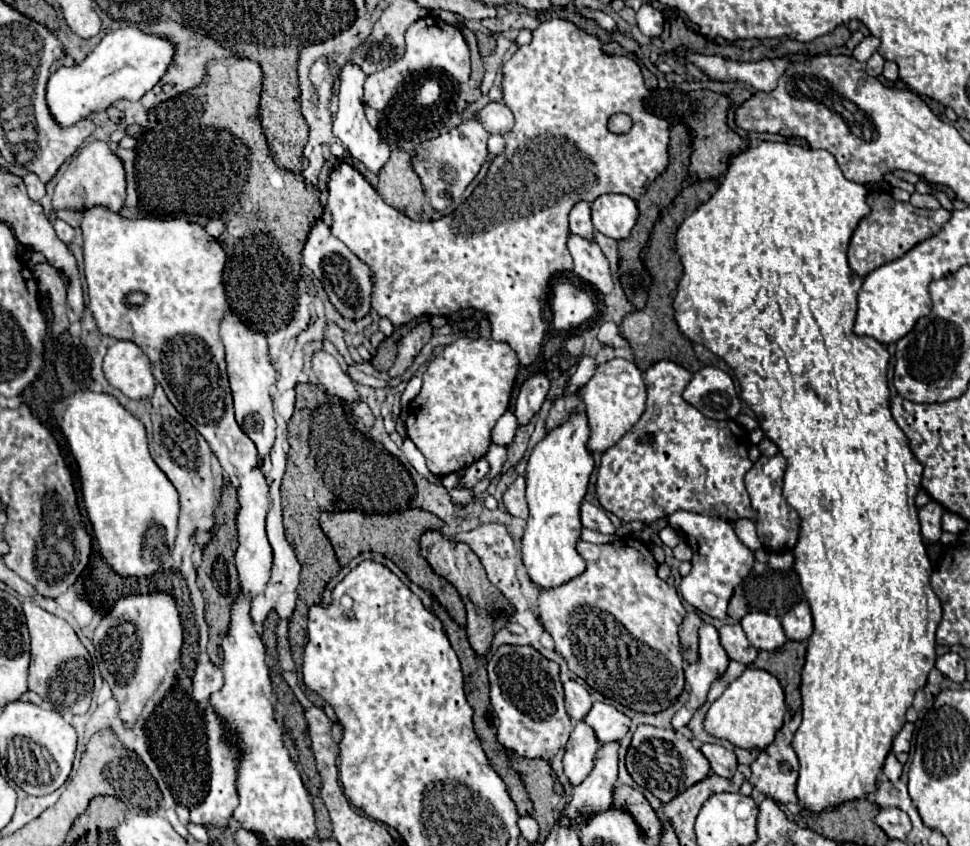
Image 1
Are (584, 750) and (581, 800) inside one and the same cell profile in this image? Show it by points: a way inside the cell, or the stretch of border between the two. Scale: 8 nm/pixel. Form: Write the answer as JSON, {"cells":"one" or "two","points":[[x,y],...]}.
{"cells":"two","points":[[573,787],[579,786],[588,777],[588,774],[590,774],[590,772],[592,772],[592,770],[594,769],[596,752],[600,749],[601,744]]}

